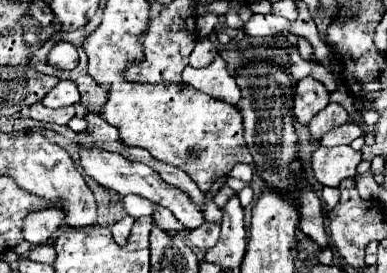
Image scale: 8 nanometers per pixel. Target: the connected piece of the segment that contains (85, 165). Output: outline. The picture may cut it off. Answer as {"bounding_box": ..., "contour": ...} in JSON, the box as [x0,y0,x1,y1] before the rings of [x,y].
{"bounding_box":[80,147,204,229],"contour":[[[80,147],[80,167],[86,175],[90,175],[94,181],[98,181],[100,185],[112,189],[112,191],[118,191],[120,195],[126,195],[126,193],[136,193],[152,203],[158,203],[158,205],[164,205],[168,207],[176,219],[186,227],[186,229],[196,229],[204,223],[204,213],[198,209],[198,205],[190,199],[188,193],[184,193],[182,189],[174,187],[174,185],[168,185],[156,171],[152,171],[148,165],[144,163],[138,163],[138,161],[130,161],[122,155],[116,155],[116,153],[110,153],[110,151],[104,151],[104,149],[98,149],[98,147],[90,147],[90,149],[84,149]]]}

